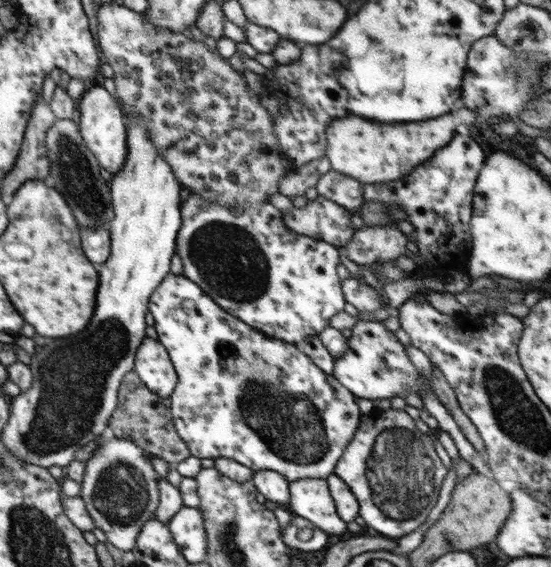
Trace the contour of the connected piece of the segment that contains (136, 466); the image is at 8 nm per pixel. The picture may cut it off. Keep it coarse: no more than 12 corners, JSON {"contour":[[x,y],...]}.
{"contour":[[107,434],[84,463],[94,527],[131,551],[160,502],[152,454]]}

